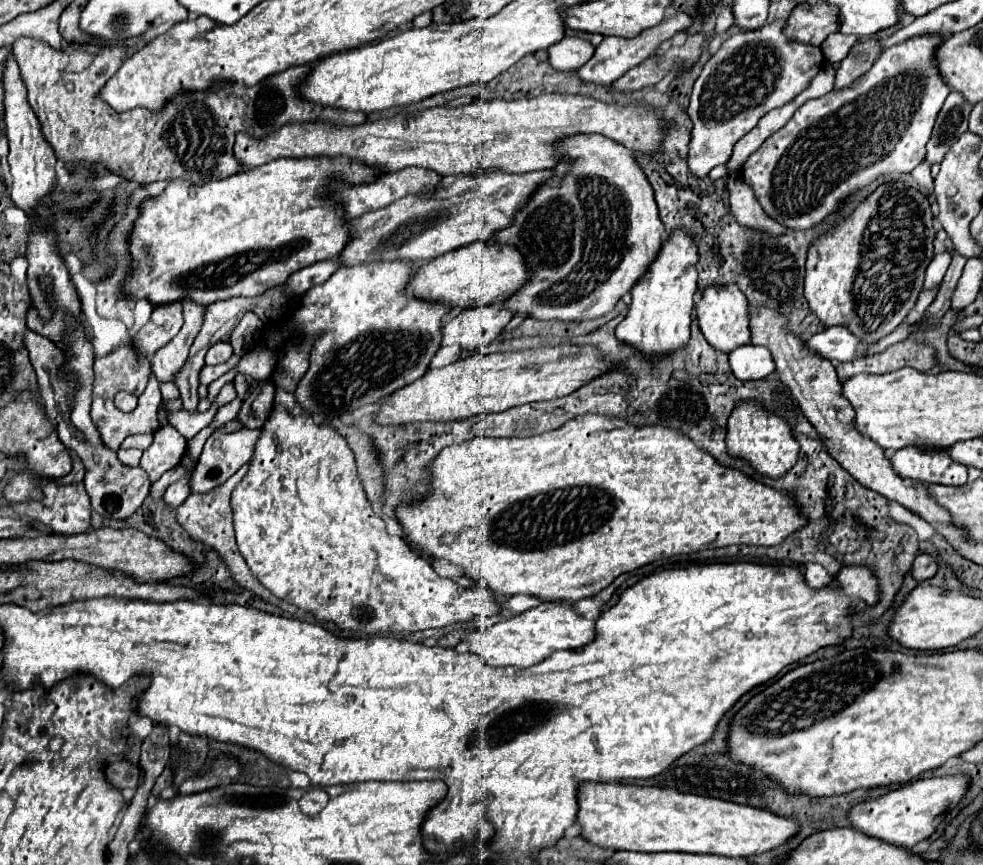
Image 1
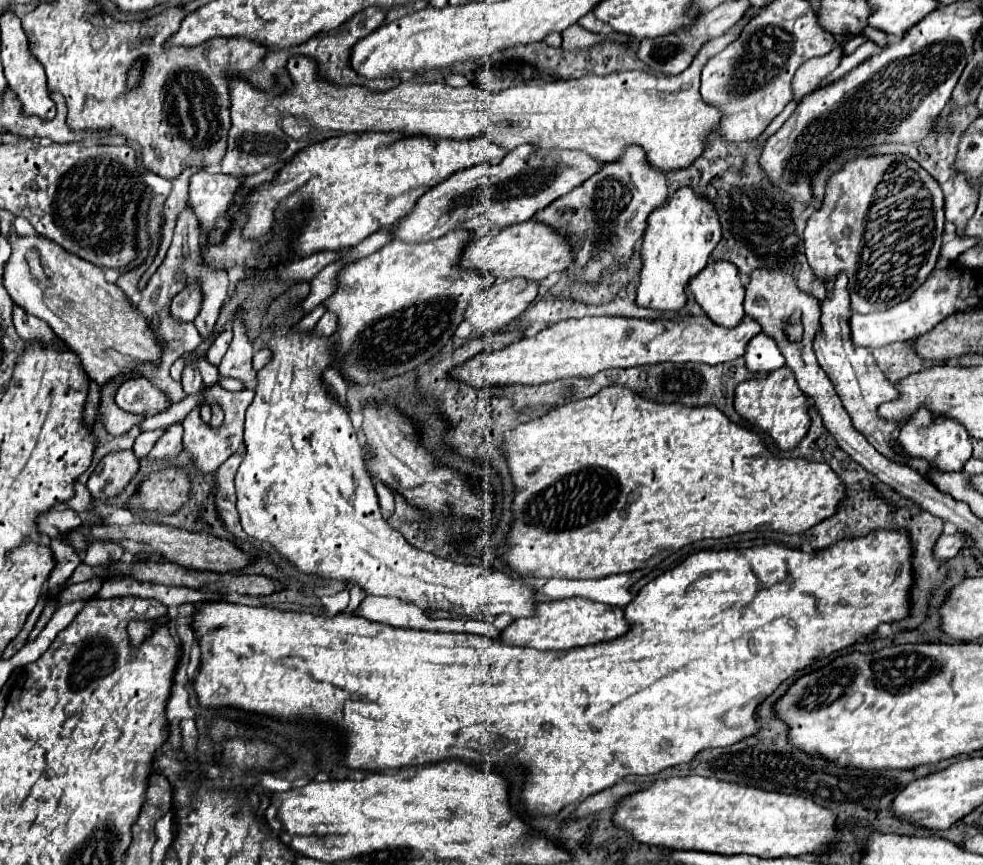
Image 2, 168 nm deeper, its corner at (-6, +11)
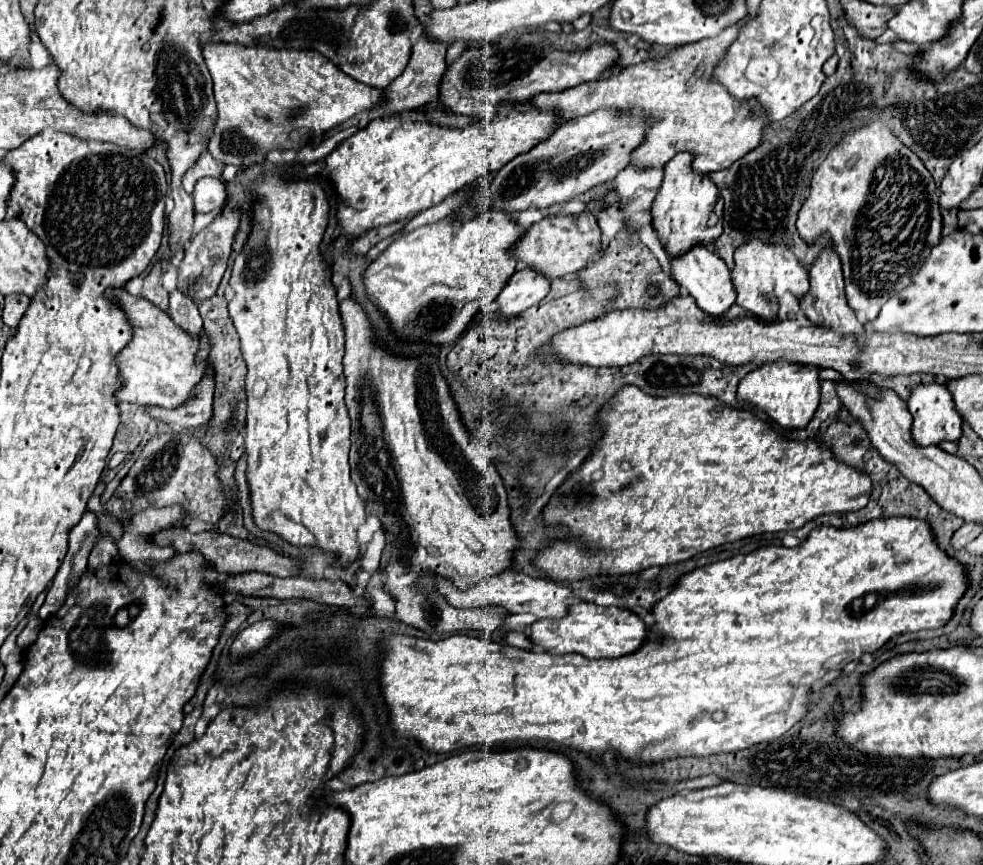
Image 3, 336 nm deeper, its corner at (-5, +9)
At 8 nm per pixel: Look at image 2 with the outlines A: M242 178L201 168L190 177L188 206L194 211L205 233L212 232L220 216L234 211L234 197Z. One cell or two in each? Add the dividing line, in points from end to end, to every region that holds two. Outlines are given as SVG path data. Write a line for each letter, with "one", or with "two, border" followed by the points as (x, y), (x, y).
A: one

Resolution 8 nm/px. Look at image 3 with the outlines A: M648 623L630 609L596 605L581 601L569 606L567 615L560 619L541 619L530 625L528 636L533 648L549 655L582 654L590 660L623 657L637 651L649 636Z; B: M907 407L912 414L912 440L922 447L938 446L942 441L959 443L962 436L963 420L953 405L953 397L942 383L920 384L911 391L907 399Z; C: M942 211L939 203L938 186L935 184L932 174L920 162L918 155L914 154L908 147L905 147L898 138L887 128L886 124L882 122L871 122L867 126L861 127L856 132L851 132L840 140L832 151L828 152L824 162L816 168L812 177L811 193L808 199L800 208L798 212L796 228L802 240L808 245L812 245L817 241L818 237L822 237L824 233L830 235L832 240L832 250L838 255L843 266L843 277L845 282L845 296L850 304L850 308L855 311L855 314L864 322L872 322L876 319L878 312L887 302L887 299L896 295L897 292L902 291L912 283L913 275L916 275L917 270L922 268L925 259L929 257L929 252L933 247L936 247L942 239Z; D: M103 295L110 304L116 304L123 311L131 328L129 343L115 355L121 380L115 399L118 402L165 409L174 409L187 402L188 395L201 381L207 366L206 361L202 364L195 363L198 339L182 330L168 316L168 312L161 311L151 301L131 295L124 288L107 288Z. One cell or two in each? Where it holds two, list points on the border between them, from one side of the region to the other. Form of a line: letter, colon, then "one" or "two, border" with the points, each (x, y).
A: one
B: one
C: one
D: one

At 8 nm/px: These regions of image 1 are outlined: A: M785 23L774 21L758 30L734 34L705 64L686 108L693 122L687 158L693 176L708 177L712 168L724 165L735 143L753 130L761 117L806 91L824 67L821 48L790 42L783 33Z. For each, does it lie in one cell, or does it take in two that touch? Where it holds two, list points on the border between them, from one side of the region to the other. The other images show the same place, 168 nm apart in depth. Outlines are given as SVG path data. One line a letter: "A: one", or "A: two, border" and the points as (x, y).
A: one

